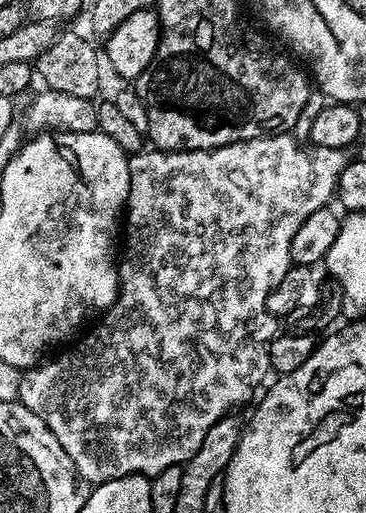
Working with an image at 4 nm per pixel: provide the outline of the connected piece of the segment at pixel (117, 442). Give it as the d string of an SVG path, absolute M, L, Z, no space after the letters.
M277 131L207 151L141 151L129 156L130 187L126 206L126 232L122 237L122 260L118 265L120 293L108 312L99 318L96 324L100 325L93 324L79 338L80 353L64 353L53 361L45 359L40 364L23 370L21 377L24 378L20 381L18 394L20 404L34 411L34 415L38 415L38 419L42 419L46 427L50 427L54 439L62 443L66 455L70 455L77 473L85 482L97 486L103 481L128 477L131 473L151 479L157 473L166 471L166 467L183 465L194 455L194 451L198 451L198 447L202 447L206 431L210 431L210 427L214 427L218 419L229 416L235 410L232 409L235 405L244 405L248 400L251 402L257 396L256 388L265 384L264 376L269 376L270 373L270 343L278 336L278 319L268 310L268 296L273 285L282 283L282 275L286 275L292 265L290 239L294 239L298 227L302 227L302 223L312 212L325 208L333 200L338 179L350 160L349 154L343 149L312 147L307 153L295 140L295 136Z

